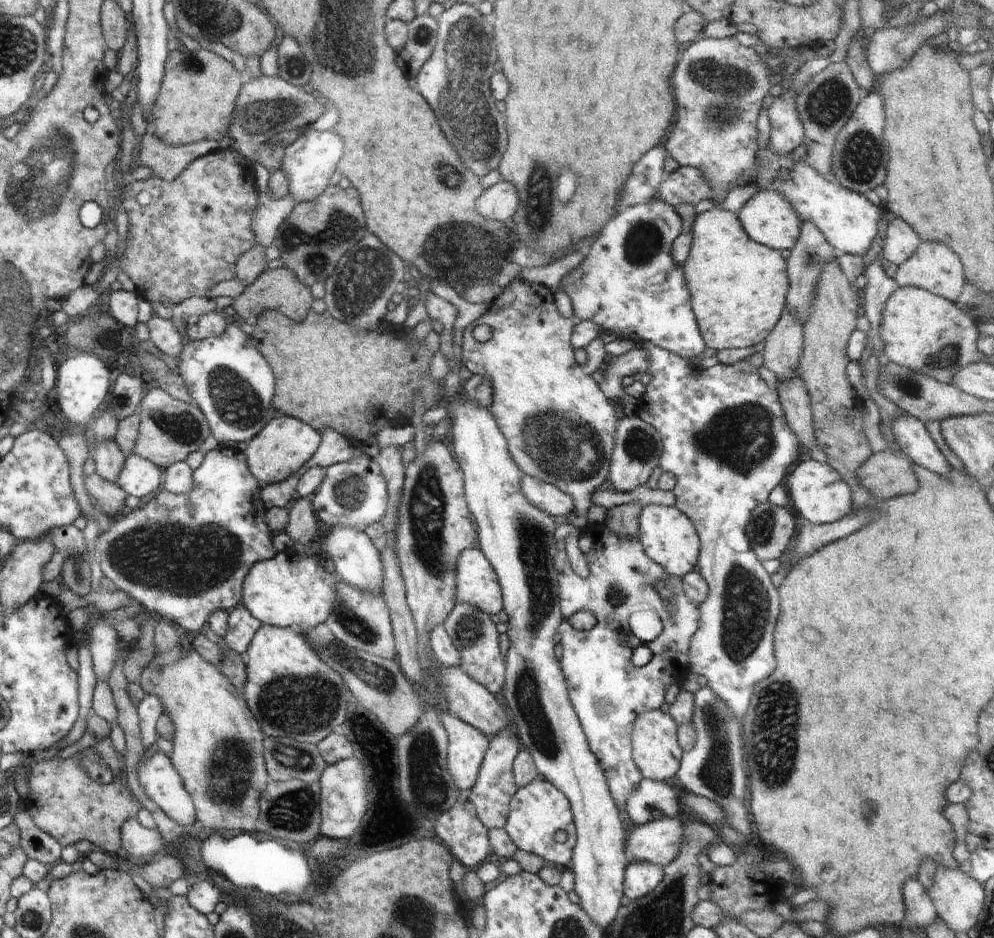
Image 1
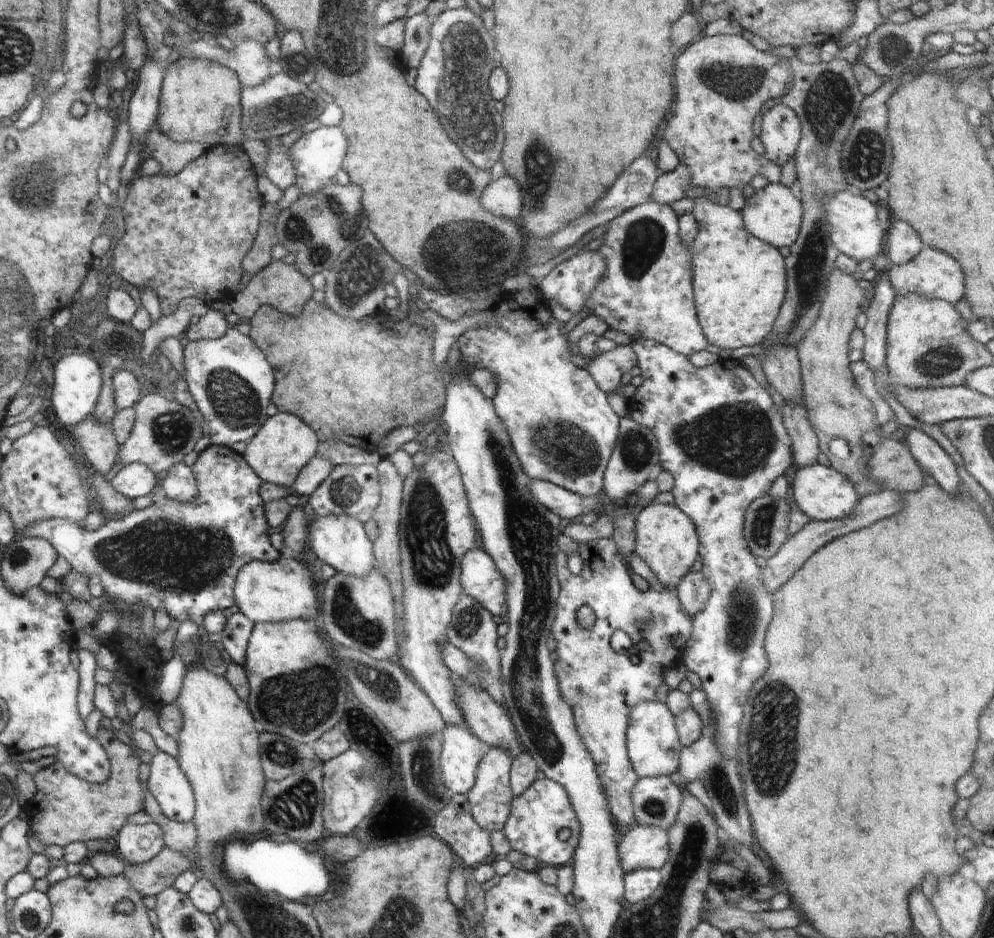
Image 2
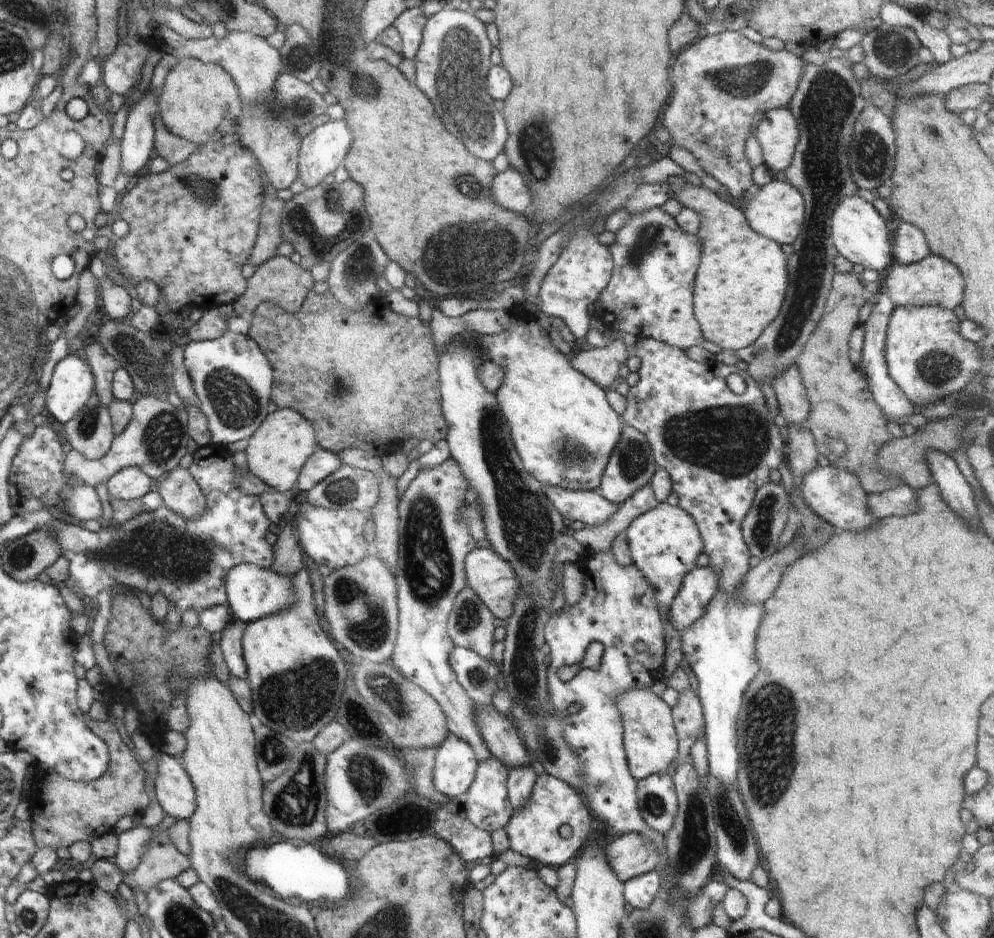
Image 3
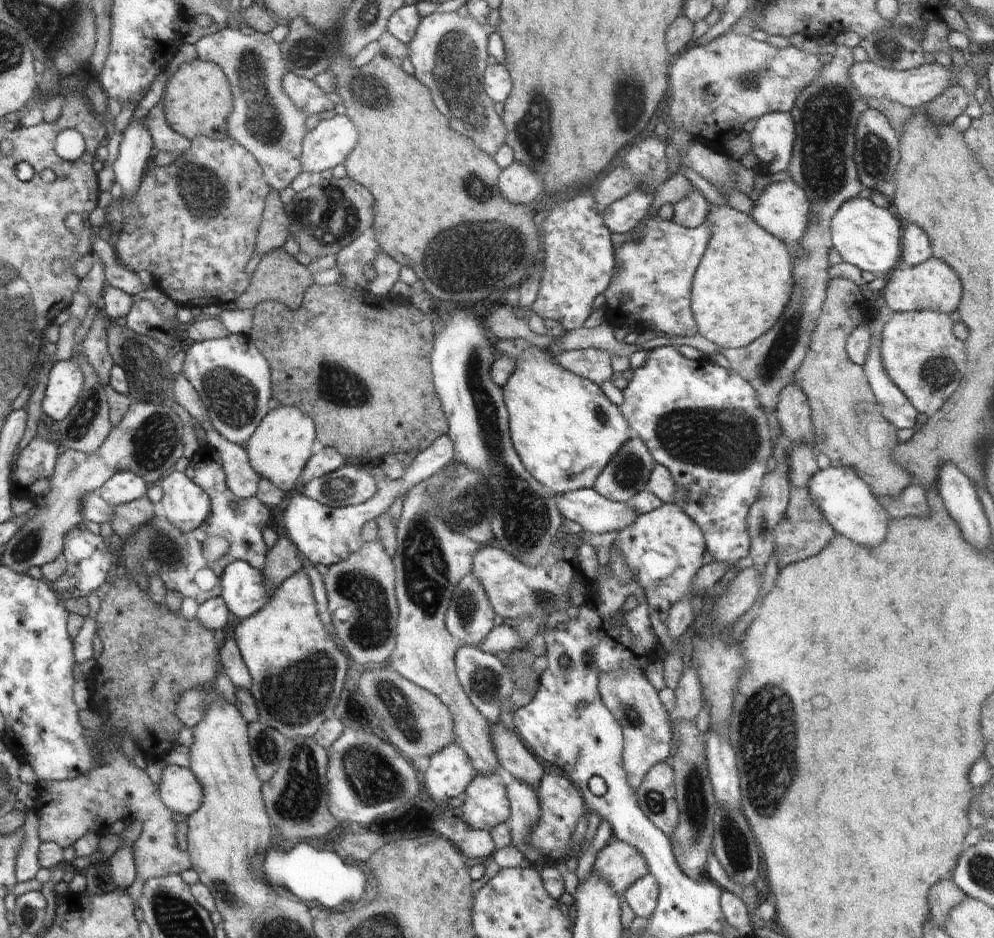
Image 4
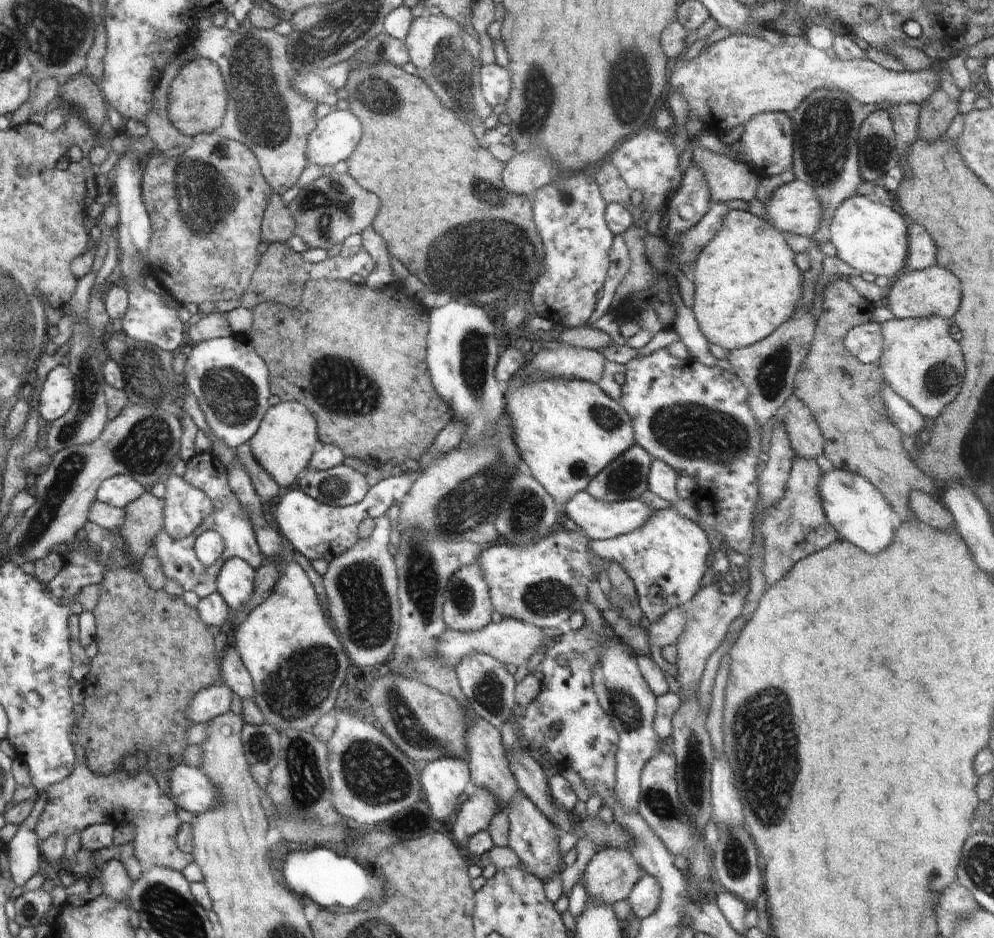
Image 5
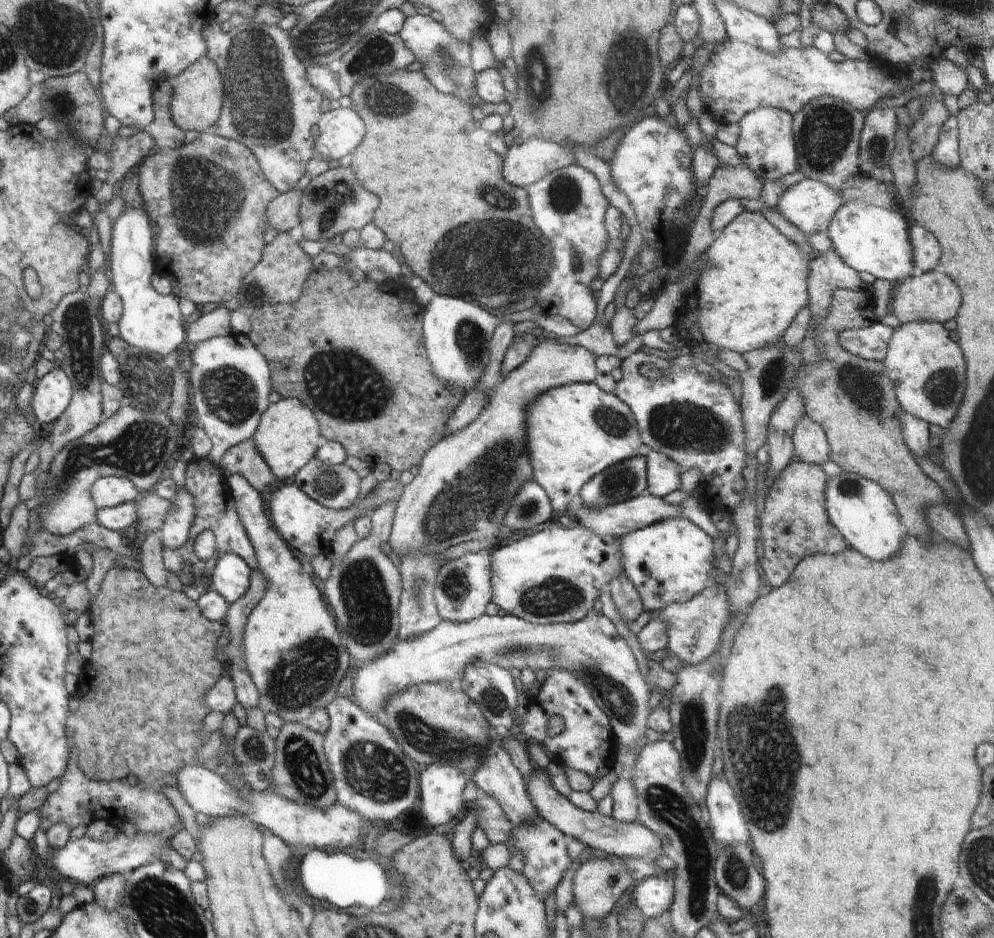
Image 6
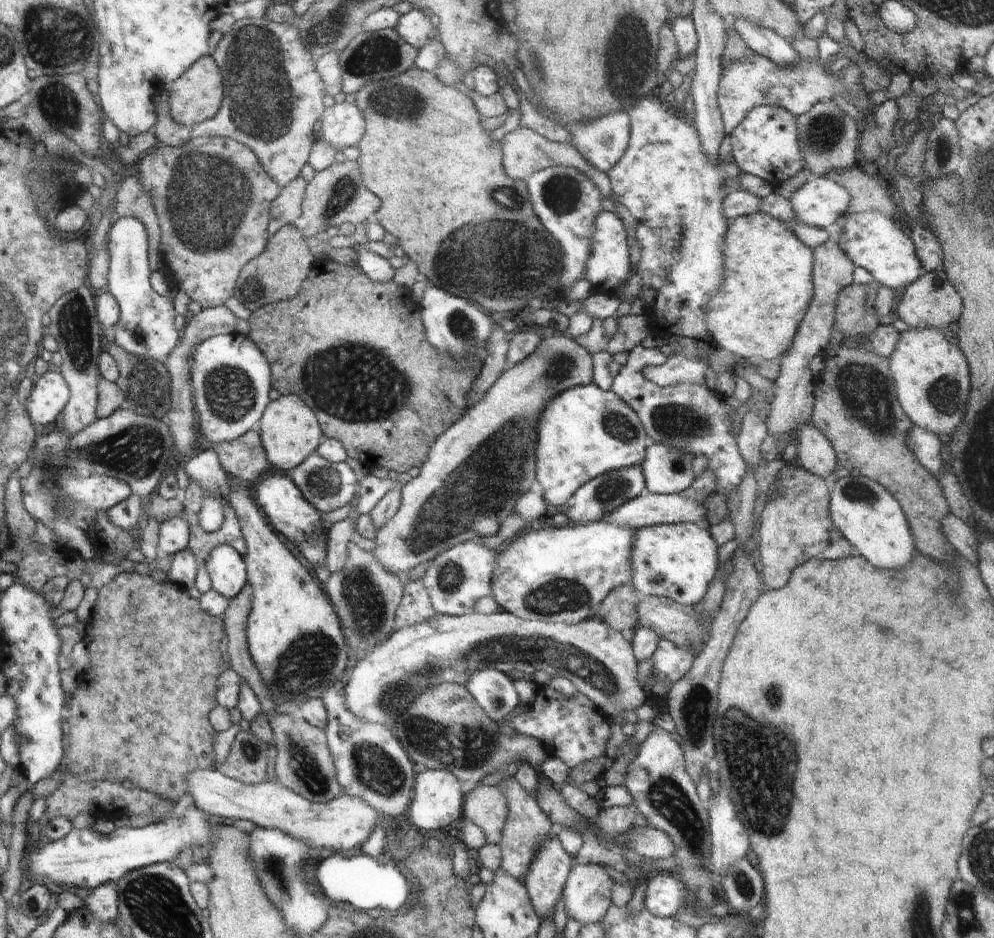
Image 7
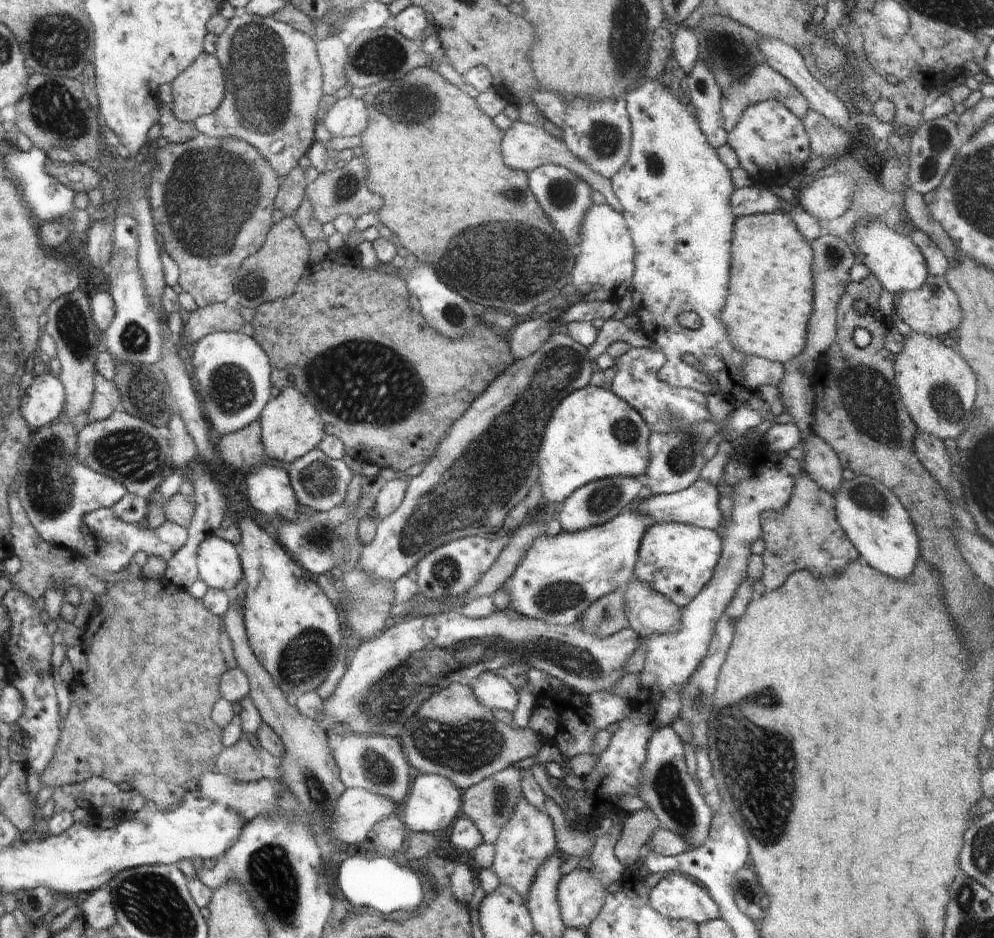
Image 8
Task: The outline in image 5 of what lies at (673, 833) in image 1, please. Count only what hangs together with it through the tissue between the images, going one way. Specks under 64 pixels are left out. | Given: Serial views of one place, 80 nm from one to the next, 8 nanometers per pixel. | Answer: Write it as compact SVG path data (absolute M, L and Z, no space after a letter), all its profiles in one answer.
M604 848L594 854L583 875L589 900L612 906L629 898L632 888L639 882L640 867L631 852Z

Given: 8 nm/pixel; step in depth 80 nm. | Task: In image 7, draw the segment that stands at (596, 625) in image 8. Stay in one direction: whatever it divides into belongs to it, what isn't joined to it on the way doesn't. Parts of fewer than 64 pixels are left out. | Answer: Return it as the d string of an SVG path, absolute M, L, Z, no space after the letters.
M622 584L595 607L592 616L600 618L610 629L623 633L637 627L636 604L638 595L633 586Z

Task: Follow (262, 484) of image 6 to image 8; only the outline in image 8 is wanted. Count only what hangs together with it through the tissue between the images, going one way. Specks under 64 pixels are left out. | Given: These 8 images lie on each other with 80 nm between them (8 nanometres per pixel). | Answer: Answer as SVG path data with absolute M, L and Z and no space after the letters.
M260 420L229 436L215 438L214 446L218 448L220 461L236 470L252 470L267 460L261 442Z

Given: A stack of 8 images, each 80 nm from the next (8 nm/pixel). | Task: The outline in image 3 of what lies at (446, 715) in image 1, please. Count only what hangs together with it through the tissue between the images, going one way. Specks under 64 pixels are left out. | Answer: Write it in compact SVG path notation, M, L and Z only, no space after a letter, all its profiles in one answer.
M448 732L435 756L434 784L450 799L468 794L478 772L479 758L471 743Z

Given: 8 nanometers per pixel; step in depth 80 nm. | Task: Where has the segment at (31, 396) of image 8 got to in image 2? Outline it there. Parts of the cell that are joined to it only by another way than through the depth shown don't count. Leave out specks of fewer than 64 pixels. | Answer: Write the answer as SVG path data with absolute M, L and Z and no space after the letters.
M87 351L82 354L70 353L62 357L53 369L54 384L50 391L51 406L56 416L68 426L75 427L93 414L100 402L104 386L103 370L97 357Z

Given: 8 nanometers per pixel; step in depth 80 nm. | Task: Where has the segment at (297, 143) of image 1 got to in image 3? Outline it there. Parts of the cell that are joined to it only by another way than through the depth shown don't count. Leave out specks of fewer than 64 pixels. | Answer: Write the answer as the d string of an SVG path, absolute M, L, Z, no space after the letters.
M327 122L313 128L302 138L299 154L299 171L308 189L315 187L322 178L332 174L352 144L352 134L344 122Z

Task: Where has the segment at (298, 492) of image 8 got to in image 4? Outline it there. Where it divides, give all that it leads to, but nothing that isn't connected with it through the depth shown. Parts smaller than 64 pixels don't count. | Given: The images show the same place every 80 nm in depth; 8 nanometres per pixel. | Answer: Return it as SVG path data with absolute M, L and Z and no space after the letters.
M343 465L338 470L310 480L303 486L307 498L328 507L344 507L367 502L376 494L376 482L370 472Z

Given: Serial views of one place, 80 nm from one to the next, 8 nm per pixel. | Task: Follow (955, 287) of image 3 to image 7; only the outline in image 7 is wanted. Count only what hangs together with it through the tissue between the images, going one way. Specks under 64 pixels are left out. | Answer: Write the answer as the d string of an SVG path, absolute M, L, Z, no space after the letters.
M940 268L938 271L922 273L912 285L906 287L903 298L898 302L895 317L900 318L910 328L936 328L944 332L955 327L962 310L962 298Z

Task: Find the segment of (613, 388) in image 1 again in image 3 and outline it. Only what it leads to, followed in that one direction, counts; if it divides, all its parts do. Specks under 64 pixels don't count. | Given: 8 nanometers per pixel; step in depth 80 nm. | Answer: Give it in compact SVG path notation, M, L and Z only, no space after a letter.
M617 339L601 349L586 345L576 348L575 353L571 365L604 390L613 388L620 380L618 372L630 357L628 347Z

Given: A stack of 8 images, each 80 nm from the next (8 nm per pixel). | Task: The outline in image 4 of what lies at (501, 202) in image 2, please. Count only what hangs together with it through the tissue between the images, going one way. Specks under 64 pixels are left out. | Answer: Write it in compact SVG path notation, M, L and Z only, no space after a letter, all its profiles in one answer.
M510 164L500 174L500 194L512 204L528 206L532 200L544 195L544 180L524 164Z

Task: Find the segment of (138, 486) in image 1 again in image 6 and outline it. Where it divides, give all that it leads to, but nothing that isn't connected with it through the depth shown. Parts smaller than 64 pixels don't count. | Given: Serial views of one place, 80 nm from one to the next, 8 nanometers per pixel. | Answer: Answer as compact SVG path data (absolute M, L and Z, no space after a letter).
M117 476L98 478L89 491L97 510L124 505L130 500L136 500L136 496L138 496L136 486L128 478Z

